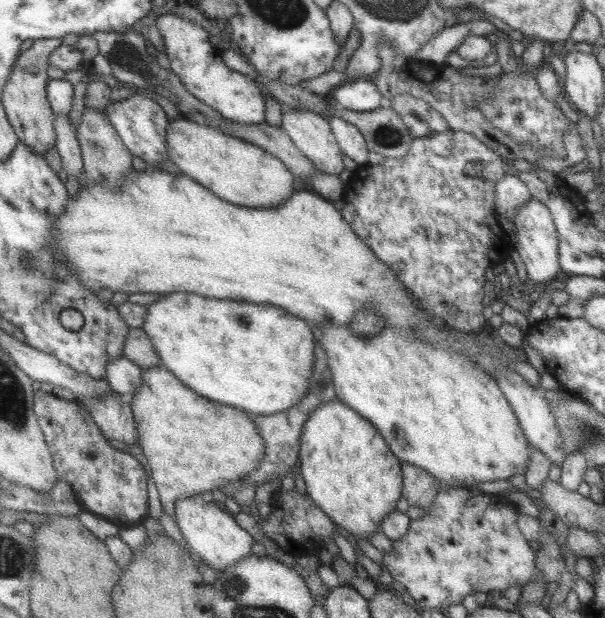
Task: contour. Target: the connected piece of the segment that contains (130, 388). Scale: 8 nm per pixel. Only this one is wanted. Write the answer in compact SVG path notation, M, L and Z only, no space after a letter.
M119 357L108 361L105 366L105 381L116 393L130 398L143 385L142 368L137 367L128 359Z

